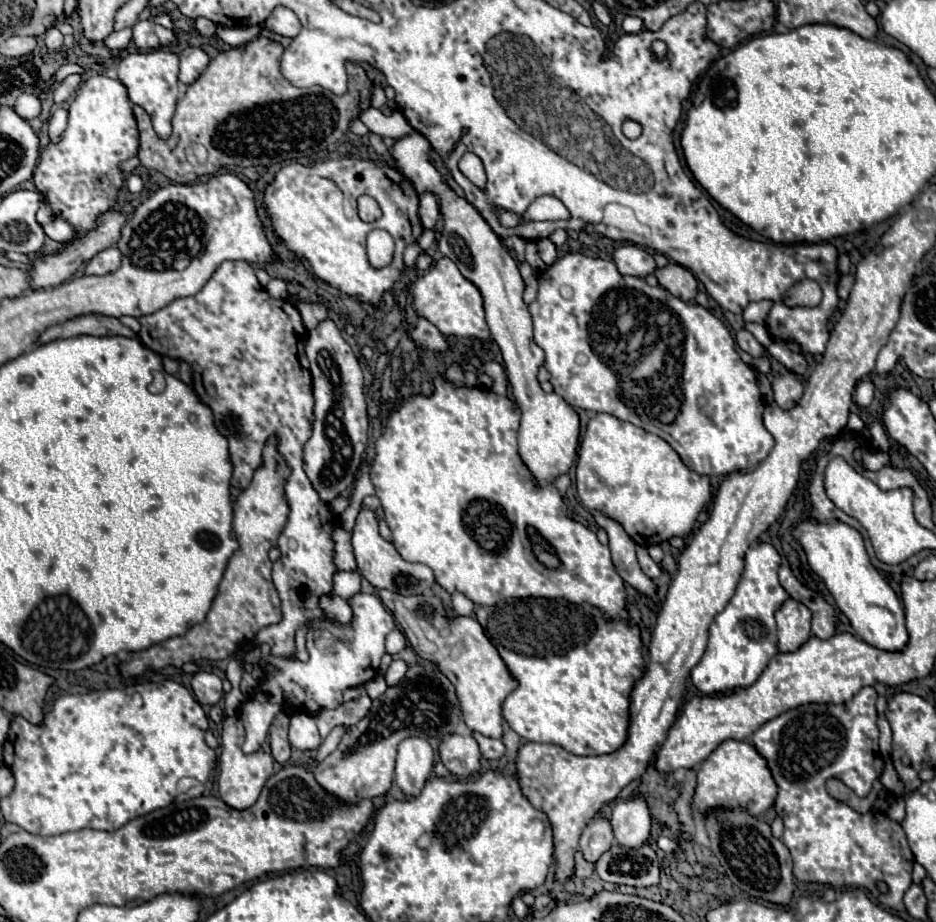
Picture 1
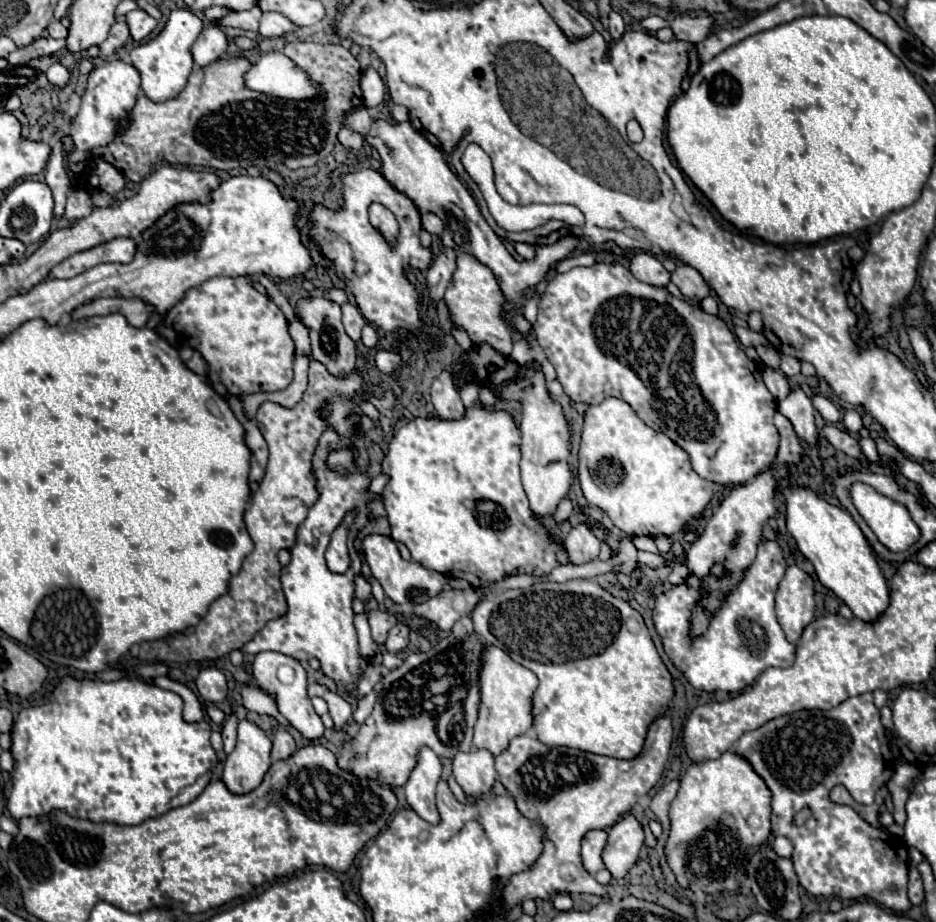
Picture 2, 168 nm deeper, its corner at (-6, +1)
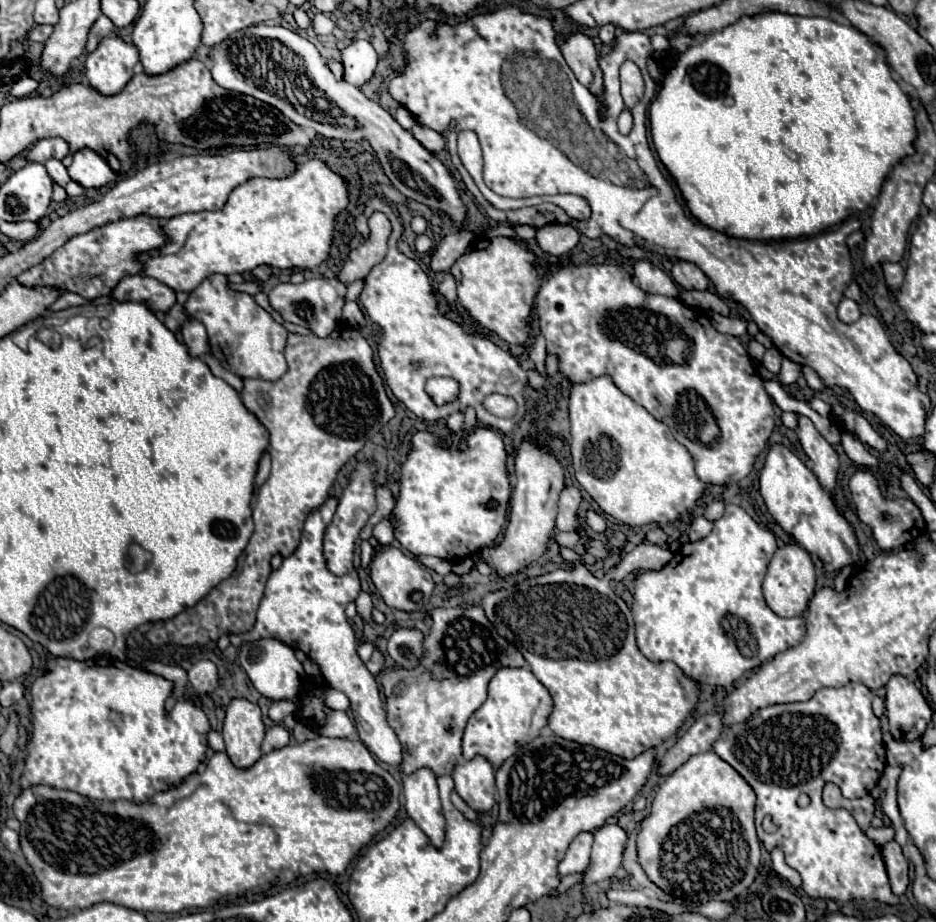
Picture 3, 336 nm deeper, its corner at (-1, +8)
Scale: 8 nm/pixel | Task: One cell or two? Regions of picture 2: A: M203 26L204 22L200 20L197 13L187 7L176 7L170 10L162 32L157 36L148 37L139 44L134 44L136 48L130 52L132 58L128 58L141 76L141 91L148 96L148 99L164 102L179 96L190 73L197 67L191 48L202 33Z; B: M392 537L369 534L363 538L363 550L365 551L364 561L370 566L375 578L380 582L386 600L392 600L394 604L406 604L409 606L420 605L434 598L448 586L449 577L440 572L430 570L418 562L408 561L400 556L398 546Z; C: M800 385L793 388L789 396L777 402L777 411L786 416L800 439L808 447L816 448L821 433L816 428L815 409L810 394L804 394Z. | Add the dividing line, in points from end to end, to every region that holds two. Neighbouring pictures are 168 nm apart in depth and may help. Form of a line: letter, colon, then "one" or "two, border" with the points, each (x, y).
A: one
B: one
C: one

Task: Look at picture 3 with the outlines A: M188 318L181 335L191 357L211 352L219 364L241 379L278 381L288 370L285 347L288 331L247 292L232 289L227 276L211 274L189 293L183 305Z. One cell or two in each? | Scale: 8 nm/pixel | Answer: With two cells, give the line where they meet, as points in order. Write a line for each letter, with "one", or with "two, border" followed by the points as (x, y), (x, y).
A: two, border (189, 318), (197, 320), (204, 327), (210, 351)

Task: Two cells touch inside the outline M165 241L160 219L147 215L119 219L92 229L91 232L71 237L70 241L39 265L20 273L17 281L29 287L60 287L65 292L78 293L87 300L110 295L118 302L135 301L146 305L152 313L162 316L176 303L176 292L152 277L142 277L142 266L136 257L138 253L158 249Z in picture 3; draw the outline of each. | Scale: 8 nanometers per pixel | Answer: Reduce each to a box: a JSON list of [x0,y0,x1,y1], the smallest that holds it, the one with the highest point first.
[[17,215,165,300],[110,274,176,316]]

